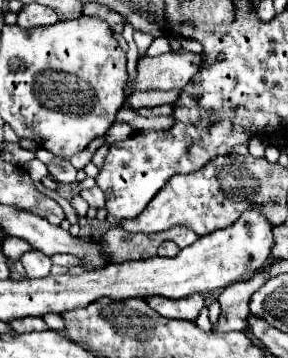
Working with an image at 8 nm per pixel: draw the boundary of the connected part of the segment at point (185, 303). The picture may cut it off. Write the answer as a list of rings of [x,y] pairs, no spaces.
[[[151,295],[145,297],[145,303],[157,311],[159,315],[167,317],[167,319],[189,319],[195,321],[199,311],[203,309],[205,301],[203,295],[189,295],[183,299],[169,299],[169,297],[161,297],[161,295]]]

